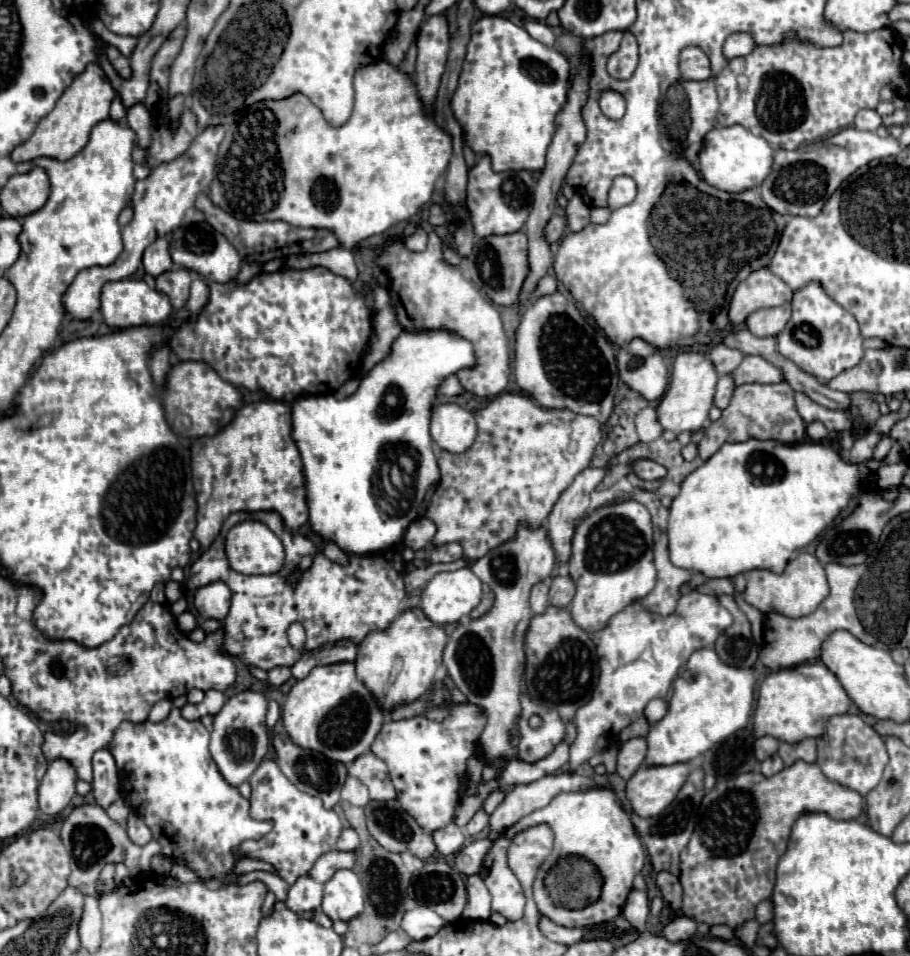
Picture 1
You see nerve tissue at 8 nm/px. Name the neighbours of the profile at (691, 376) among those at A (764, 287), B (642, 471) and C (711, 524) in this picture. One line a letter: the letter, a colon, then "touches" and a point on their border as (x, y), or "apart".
A: apart
B: apart
C: apart

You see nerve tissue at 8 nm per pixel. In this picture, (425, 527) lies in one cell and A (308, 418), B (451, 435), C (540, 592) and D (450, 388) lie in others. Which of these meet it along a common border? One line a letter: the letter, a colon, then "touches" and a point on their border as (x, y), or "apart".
A: touches (409, 525)
B: apart
C: apart
D: apart

